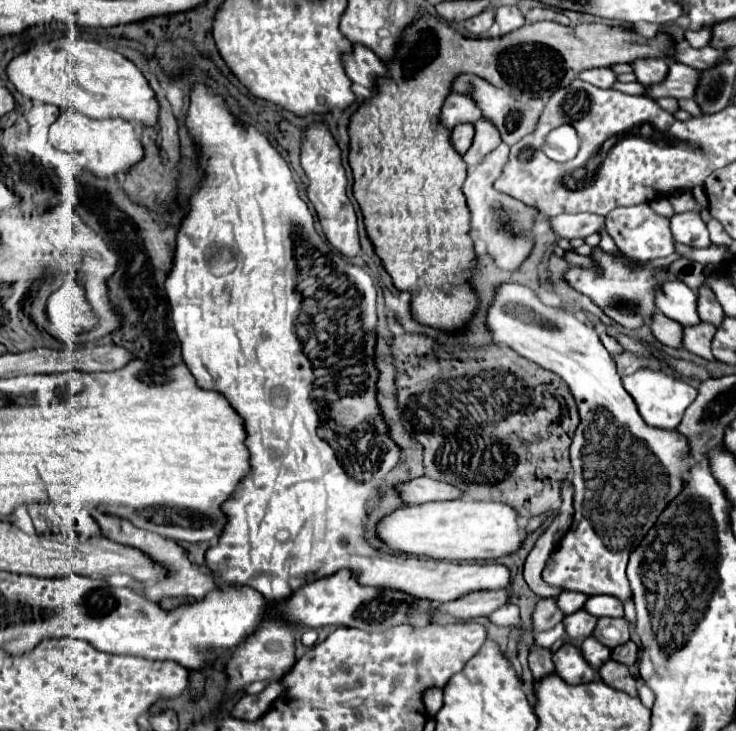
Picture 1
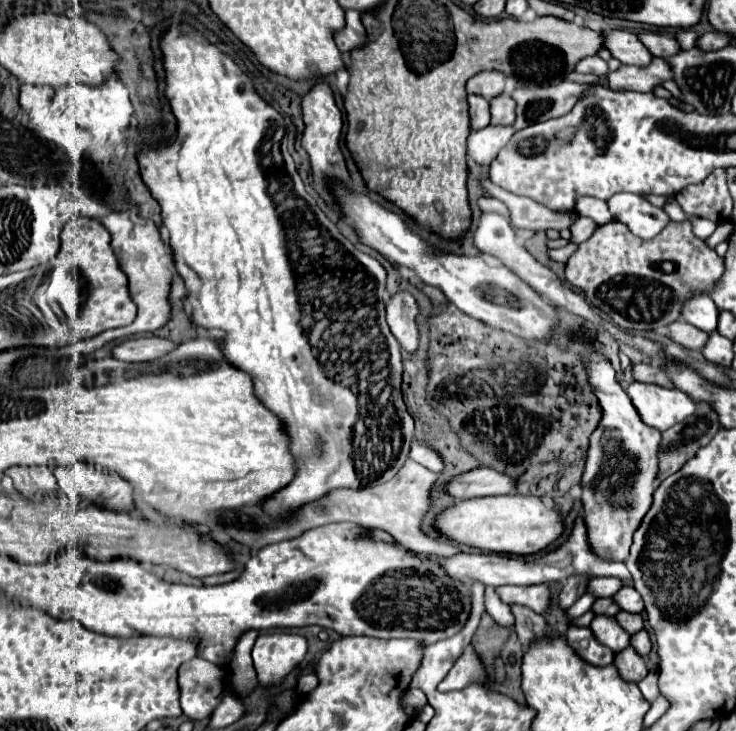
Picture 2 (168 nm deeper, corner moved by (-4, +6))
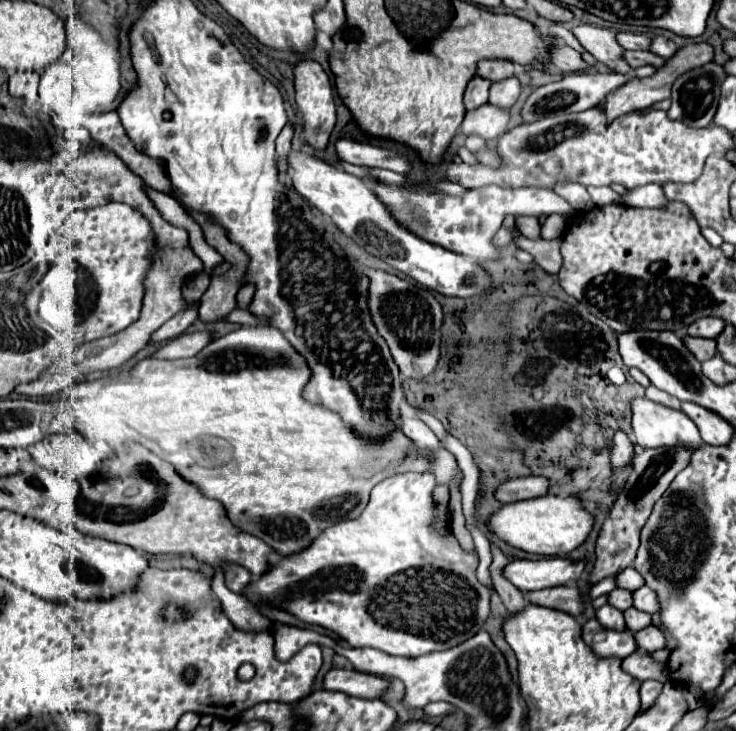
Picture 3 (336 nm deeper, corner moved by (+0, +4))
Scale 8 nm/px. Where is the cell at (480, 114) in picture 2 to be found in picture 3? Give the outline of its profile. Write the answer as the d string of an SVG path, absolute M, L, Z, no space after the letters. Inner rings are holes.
M474 75L464 93L466 109L476 109L476 105L488 103L488 87L490 87L490 81L482 79L480 75Z

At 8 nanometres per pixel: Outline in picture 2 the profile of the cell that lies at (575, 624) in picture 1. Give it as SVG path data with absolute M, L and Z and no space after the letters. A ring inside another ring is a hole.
M596 599L594 605L592 605L592 613L594 615L608 615L608 617L614 617L618 613L618 605L614 605L612 599Z

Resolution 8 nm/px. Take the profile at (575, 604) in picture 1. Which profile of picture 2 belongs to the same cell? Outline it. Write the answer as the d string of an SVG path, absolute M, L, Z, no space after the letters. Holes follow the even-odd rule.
M594 577L594 579L588 581L586 593L594 595L596 599L600 599L600 597L612 597L614 591L618 591L620 587L622 587L620 579L614 579L614 577Z

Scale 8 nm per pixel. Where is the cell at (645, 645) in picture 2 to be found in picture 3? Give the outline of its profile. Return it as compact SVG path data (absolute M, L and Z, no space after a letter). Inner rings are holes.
M648 625L646 629L642 629L642 631L636 633L636 641L638 641L638 647L640 649L644 649L648 653L654 653L658 649L664 649L666 635L664 635L664 631L660 627Z

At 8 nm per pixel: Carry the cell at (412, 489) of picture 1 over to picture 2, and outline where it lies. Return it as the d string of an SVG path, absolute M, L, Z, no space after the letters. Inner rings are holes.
M472 469L452 477L452 481L446 485L446 493L456 499L514 493L514 479L506 479L502 473L488 469Z

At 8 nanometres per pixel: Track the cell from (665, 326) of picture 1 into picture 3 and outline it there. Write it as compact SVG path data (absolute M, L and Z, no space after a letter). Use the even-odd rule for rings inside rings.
M684 337L686 347L694 353L696 359L708 361L716 355L716 341L714 339L694 339L694 337Z

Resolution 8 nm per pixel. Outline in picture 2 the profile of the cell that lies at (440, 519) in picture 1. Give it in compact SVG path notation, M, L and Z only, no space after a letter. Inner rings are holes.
M492 495L456 501L436 517L432 527L440 535L448 537L458 545L476 547L488 553L510 553L510 555L538 553L546 545L556 541L564 529L558 511L548 509L540 501L540 497L522 497L522 495Z

